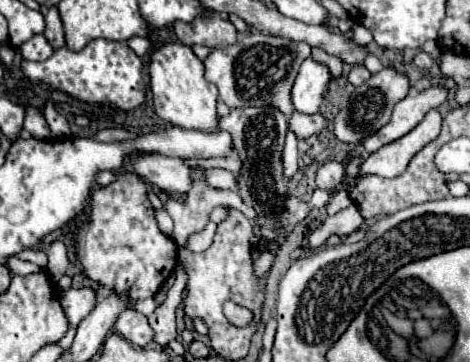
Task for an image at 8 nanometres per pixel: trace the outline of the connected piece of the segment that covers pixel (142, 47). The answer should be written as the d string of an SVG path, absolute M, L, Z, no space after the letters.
M132 38L132 40L128 40L128 46L136 52L136 54L140 54L140 56L144 56L152 46L154 46L154 40L150 40L150 38Z

